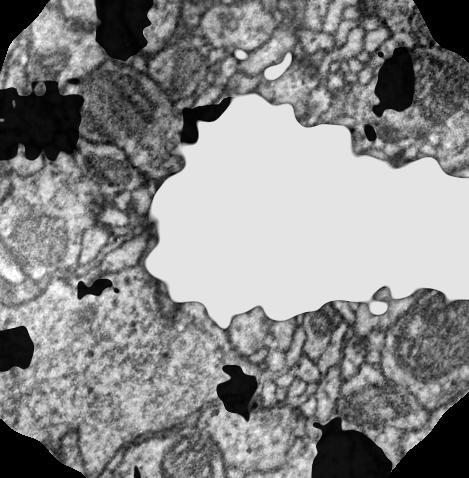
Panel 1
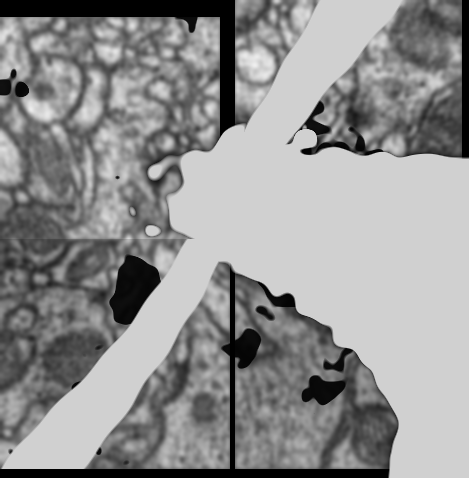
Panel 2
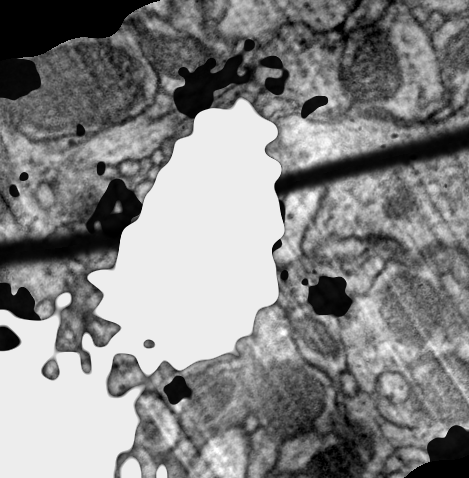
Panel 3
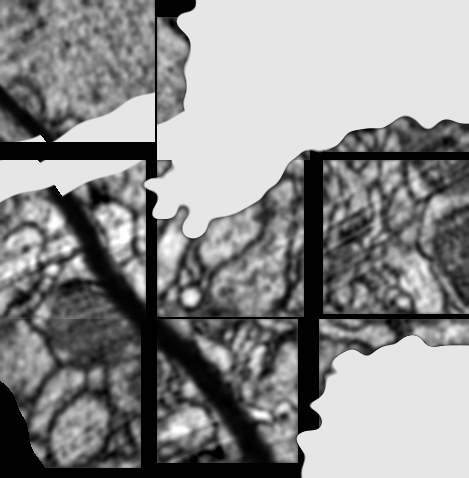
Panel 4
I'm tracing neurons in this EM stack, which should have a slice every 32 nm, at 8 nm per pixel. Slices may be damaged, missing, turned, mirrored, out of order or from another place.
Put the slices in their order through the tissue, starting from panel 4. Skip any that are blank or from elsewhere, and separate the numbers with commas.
4, 1, 3, 2

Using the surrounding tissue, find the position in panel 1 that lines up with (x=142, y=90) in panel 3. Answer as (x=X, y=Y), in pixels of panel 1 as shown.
(x=393, y=356)

